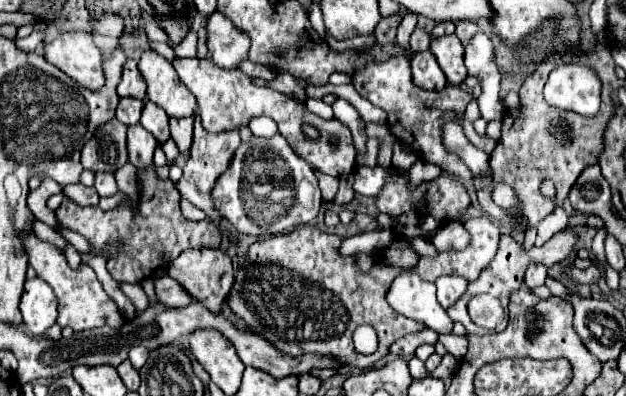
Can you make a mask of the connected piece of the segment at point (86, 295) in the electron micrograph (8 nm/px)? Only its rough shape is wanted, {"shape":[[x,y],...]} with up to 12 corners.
{"shape":[[26,234],[30,266],[58,298],[58,324],[74,332],[122,328],[94,270]]}

